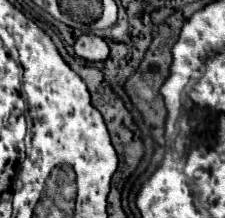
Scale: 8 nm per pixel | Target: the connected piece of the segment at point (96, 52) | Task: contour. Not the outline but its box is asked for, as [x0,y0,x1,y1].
[74,34,110,62]

